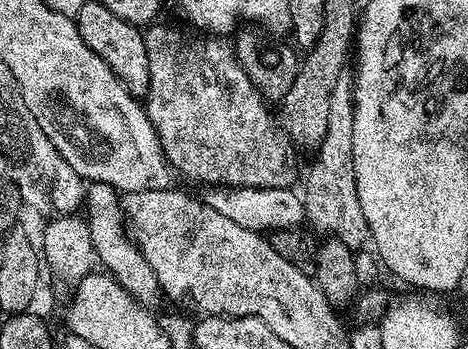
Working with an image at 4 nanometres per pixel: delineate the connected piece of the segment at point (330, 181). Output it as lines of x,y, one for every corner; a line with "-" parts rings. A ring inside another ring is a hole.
342,71
332,91
328,109
328,133
316,149
318,155
306,175
304,202
306,217
315,232
329,233
351,249
362,249
371,242
368,221
364,221
364,209
360,209
360,196
356,193
356,169
352,157
352,121
354,120
354,75

